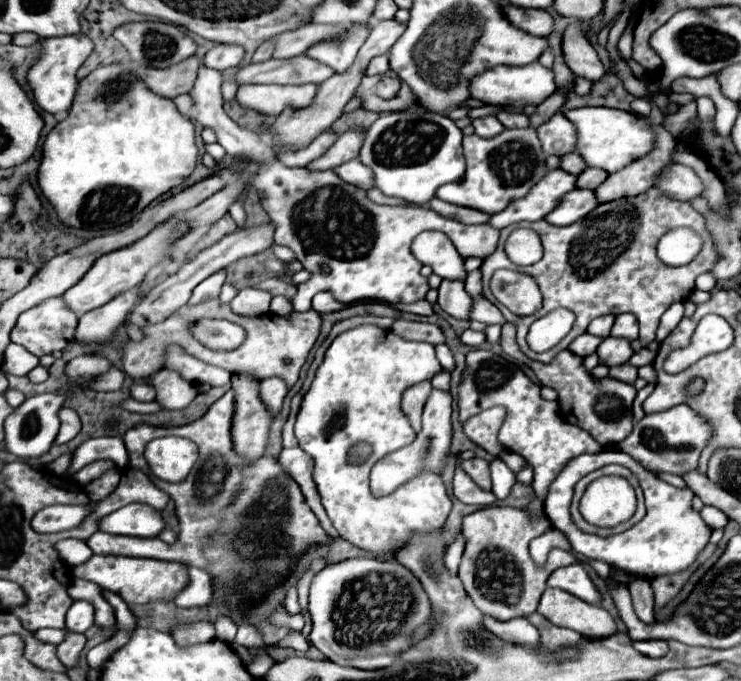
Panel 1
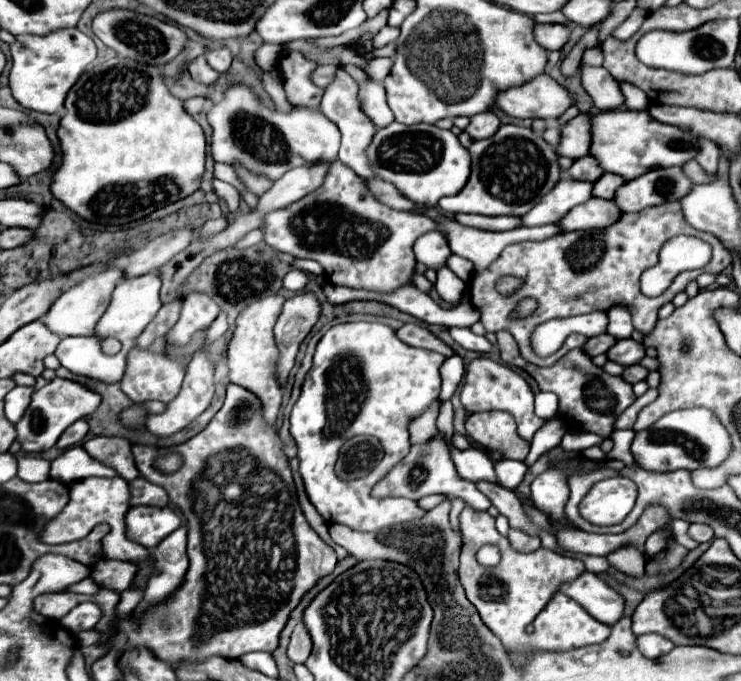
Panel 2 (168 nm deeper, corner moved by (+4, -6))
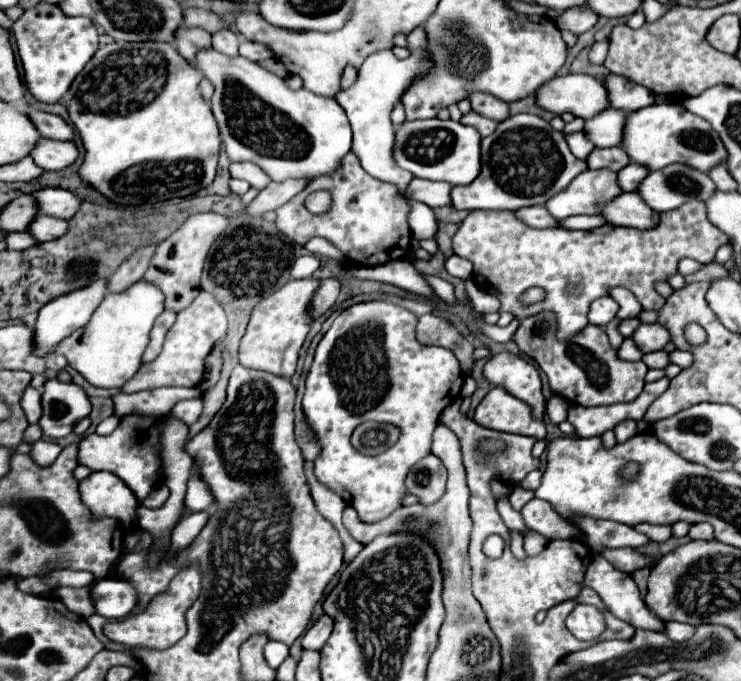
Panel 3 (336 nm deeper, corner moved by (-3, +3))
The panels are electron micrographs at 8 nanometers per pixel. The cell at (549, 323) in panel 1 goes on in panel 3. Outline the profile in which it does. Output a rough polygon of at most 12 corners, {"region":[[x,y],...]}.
{"region":[[610,296],[594,300],[590,324],[606,326],[614,320],[618,306]]}

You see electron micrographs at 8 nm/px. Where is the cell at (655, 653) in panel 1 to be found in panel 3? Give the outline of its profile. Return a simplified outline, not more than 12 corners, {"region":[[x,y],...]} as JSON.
{"region":[[664,622],[664,634],[672,642],[690,640],[694,626]]}

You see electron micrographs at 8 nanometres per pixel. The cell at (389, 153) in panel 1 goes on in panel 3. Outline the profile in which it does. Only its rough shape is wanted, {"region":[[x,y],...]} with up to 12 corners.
{"region":[[454,120],[396,126],[394,160],[424,180],[470,184],[480,140]]}

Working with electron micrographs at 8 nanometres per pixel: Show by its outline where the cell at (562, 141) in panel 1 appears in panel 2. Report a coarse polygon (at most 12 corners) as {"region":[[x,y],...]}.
{"region":[[579,113],[561,129],[559,155],[579,159],[591,149],[591,117]]}

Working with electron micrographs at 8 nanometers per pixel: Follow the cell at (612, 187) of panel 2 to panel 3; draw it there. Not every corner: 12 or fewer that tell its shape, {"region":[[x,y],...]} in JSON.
{"region":[[628,164],[618,172],[622,192],[636,190],[648,168]]}

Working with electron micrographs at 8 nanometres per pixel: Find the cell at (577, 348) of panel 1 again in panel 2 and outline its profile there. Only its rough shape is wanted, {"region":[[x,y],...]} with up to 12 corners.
{"region":[[601,333],[585,343],[591,357],[607,353],[615,343],[613,335]]}

